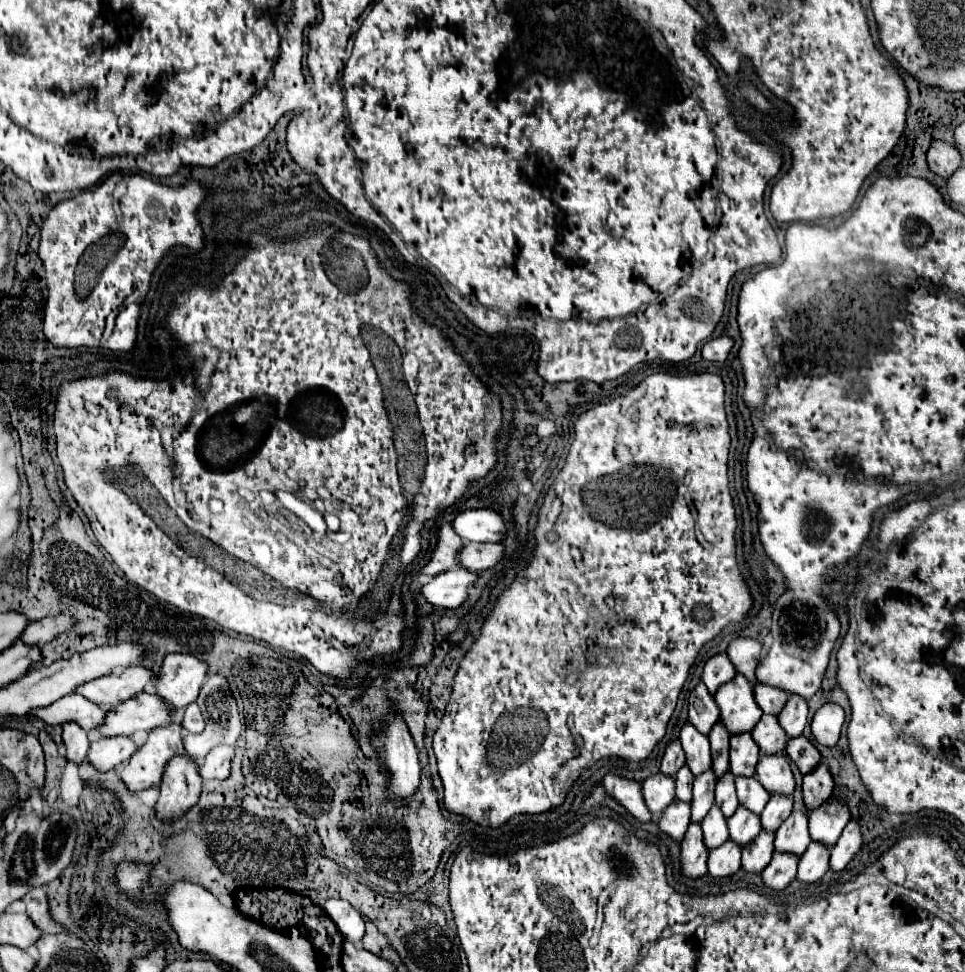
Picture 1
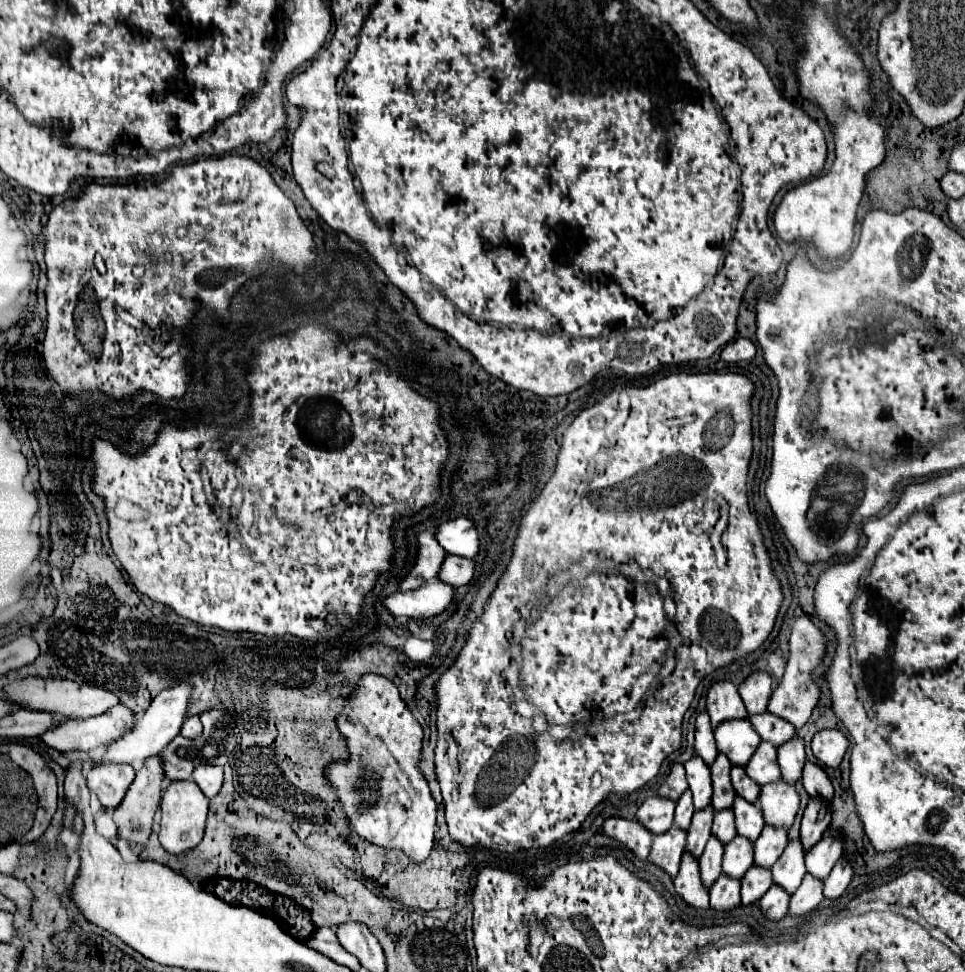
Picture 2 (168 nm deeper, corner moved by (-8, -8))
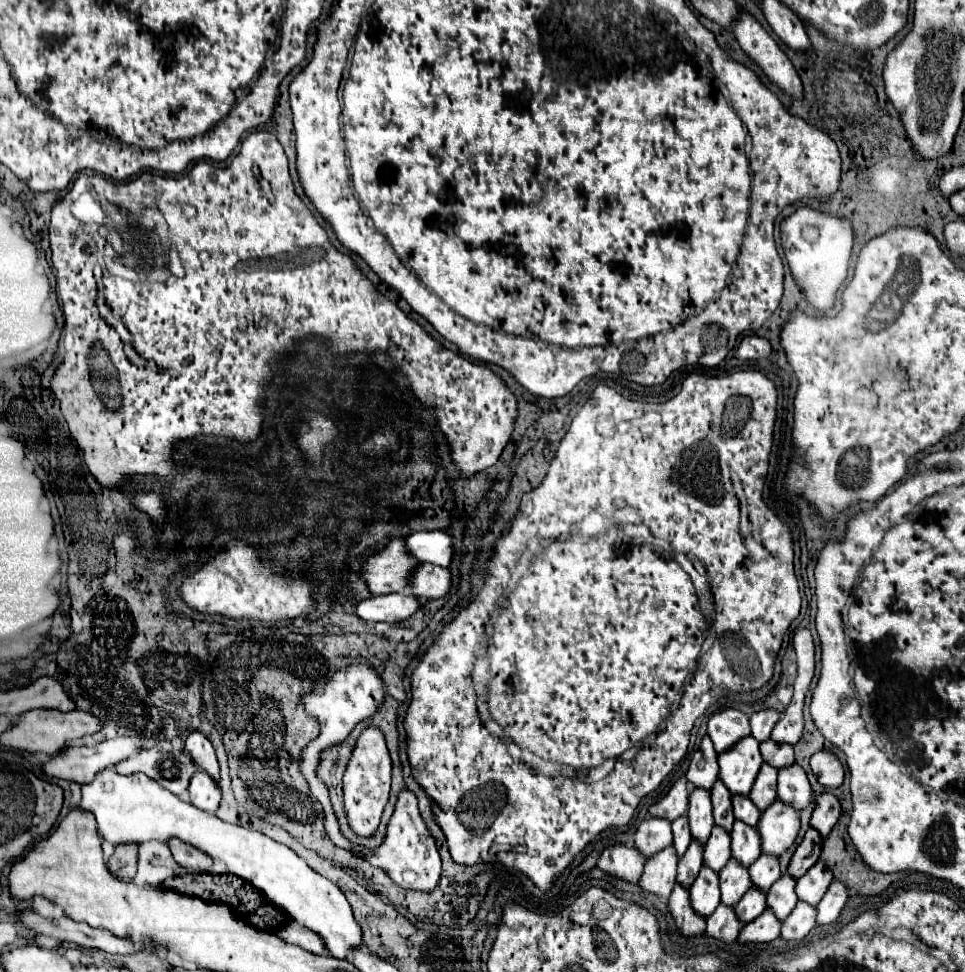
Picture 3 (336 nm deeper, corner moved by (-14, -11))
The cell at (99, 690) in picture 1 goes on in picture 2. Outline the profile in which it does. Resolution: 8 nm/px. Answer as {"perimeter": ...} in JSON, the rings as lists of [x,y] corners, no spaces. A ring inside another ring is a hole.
{"perimeter":[[[27,677],[23,681],[15,681],[11,683],[7,689],[7,697],[25,709],[41,709],[41,711],[51,711],[69,719],[89,719],[89,717],[97,717],[105,711],[109,711],[111,707],[115,707],[117,703],[121,703],[121,699],[113,693],[107,691],[103,687],[95,687],[89,683],[75,683],[75,681],[67,681],[67,679],[33,679]]]}

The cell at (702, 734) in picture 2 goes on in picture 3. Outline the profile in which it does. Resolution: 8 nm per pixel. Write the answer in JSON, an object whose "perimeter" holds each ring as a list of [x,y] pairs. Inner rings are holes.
{"perimeter":[[[705,736],[699,746],[699,752],[695,752],[691,758],[689,770],[685,774],[687,784],[691,784],[693,788],[711,790],[717,780],[717,772],[719,772],[719,766],[717,766],[715,750],[711,746],[711,740]]]}

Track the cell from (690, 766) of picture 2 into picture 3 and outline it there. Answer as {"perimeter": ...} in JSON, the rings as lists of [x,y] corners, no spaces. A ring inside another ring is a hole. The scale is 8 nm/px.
{"perimeter":[[[695,788],[691,792],[687,818],[689,818],[691,836],[699,844],[705,844],[709,834],[711,834],[711,828],[713,828],[713,822],[711,822],[711,794],[707,790]]]}

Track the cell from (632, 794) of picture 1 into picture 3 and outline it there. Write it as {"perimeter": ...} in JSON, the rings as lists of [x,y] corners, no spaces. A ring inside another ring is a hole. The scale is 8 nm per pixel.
{"perimeter":[[[613,846],[613,848],[605,848],[597,866],[607,872],[609,876],[615,876],[619,880],[631,882],[635,884],[639,880],[639,874],[643,872],[643,856],[639,854],[639,850],[627,848],[627,846]]]}

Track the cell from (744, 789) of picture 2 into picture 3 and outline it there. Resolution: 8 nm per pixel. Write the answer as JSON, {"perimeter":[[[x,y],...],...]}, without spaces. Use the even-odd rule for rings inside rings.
{"perimeter":[[[733,798],[733,814],[737,820],[755,826],[759,822],[759,810],[755,810],[755,804],[749,802],[749,798]]]}

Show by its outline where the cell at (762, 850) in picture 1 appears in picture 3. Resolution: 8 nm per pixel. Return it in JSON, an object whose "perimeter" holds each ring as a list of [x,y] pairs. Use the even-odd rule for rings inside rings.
{"perimeter":[[[749,890],[737,904],[735,904],[735,916],[739,918],[739,922],[747,924],[747,922],[753,922],[763,910],[763,898],[765,894],[759,894],[757,890]]]}

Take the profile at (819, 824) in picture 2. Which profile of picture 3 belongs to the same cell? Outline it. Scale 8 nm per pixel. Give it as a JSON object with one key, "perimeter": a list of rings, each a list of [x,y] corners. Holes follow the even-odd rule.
{"perimeter":[[[813,828],[807,830],[803,842],[797,846],[791,862],[789,862],[789,868],[787,868],[787,874],[791,878],[801,878],[817,860],[819,860],[819,846],[821,846],[823,838],[819,838],[819,834],[815,834]]]}

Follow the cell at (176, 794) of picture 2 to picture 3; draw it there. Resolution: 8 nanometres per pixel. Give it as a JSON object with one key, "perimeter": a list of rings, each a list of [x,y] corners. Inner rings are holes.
{"perimeter":[[[171,840],[169,850],[179,866],[191,872],[211,872],[213,860],[207,858],[207,854],[203,854],[201,850],[195,850],[193,846],[187,846],[185,842],[179,842],[179,840]]]}

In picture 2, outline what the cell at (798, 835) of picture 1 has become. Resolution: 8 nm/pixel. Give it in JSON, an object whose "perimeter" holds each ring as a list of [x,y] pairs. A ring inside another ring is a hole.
{"perimeter":[[[791,839],[783,851],[783,855],[777,859],[777,863],[771,867],[773,871],[773,883],[781,885],[785,891],[795,893],[795,889],[801,885],[805,869],[805,851],[801,845],[801,839]]]}

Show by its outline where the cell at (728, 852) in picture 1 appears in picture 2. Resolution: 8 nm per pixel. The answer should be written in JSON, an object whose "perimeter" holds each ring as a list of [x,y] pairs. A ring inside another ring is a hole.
{"perimeter":[[[721,875],[721,879],[711,885],[711,907],[713,909],[733,909],[741,903],[741,879]]]}

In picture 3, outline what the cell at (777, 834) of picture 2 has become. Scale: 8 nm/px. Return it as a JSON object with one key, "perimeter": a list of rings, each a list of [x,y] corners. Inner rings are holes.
{"perimeter":[[[761,854],[755,864],[749,866],[751,886],[759,892],[767,892],[771,884],[781,876],[779,872],[779,858],[767,858],[767,854]]]}

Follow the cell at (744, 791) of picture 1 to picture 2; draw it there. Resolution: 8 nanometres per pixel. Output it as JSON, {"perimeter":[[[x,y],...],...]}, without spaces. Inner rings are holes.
{"perimeter":[[[735,797],[733,803],[733,813],[735,813],[735,825],[737,825],[737,833],[755,841],[765,825],[765,819],[761,815],[761,809],[757,803],[749,803],[743,797]]]}

